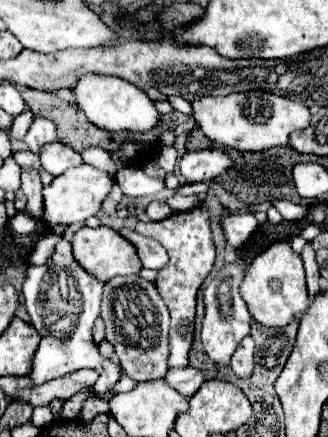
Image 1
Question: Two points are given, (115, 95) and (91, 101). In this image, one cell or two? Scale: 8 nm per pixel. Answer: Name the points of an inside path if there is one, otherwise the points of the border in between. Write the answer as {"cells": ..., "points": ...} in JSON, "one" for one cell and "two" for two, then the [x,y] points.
{"cells":"one","points":[[103,98]]}

